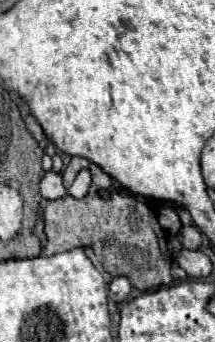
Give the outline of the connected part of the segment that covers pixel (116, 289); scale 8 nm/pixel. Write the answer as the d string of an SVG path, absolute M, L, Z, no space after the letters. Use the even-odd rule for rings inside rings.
M115 277L111 283L109 283L109 297L117 303L125 301L127 295L131 293L131 283L127 277Z

